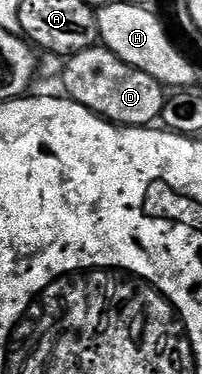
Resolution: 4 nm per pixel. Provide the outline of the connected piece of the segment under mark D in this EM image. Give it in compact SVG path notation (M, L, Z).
M94 46L72 55L64 65L62 78L68 97L120 125L154 125L162 117L167 99L163 84L148 73L127 66L107 47Z

